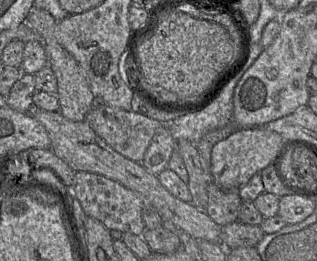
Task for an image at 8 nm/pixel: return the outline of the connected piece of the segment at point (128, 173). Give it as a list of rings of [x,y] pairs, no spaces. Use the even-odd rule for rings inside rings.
[[[34,104],[28,113],[31,113],[46,129],[54,153],[75,172],[98,173],[113,179],[136,192],[145,204],[152,206],[159,213],[162,220],[171,220],[175,226],[196,240],[220,243],[221,226],[216,224],[205,210],[200,210],[191,202],[184,202],[173,196],[160,183],[157,174],[149,172],[142,163],[132,161],[116,152],[92,130],[86,121],[71,121],[59,111],[42,110],[35,107]]]

